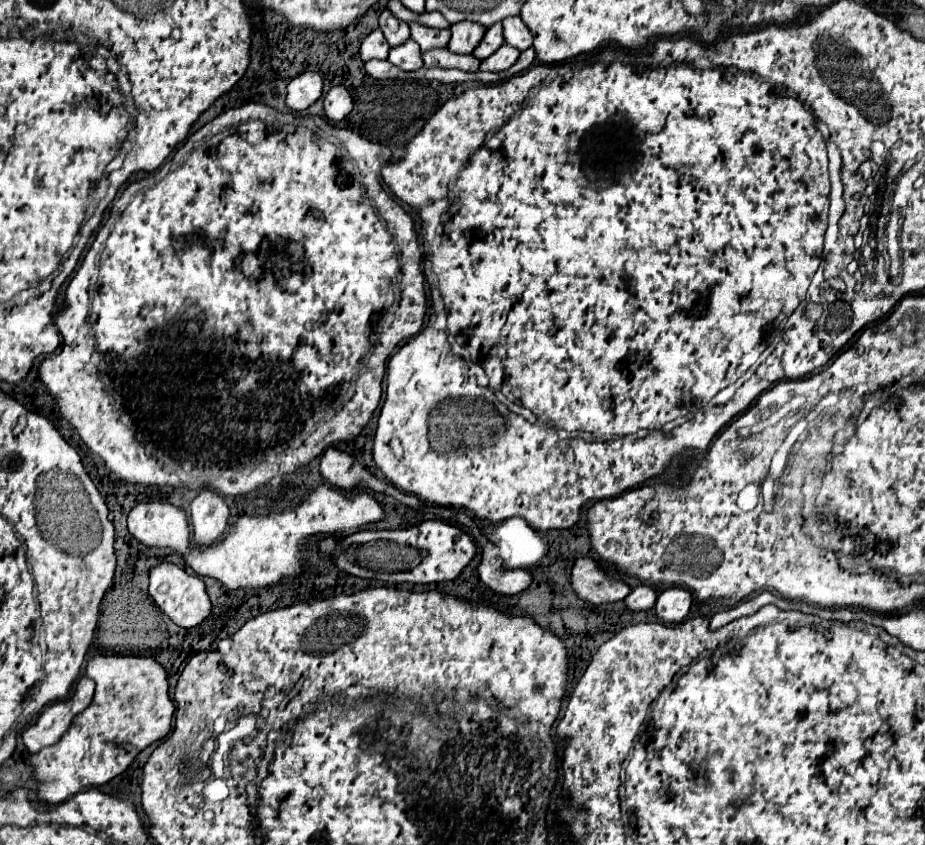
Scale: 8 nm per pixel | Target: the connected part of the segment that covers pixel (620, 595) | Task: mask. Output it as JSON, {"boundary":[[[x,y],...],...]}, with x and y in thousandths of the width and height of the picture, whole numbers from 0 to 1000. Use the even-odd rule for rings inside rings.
{"boundary":[[[625,660],[618,672],[618,698],[638,715],[662,715],[675,710],[681,701],[679,691],[672,686],[657,684],[651,672],[642,665],[642,660]]]}

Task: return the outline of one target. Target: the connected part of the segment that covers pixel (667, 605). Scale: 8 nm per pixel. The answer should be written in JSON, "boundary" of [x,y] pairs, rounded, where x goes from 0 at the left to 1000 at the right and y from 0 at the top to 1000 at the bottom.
{"boundary":[[[722,696],[711,705],[707,724],[718,738],[735,738],[742,731],[746,715],[748,705],[742,696]]]}

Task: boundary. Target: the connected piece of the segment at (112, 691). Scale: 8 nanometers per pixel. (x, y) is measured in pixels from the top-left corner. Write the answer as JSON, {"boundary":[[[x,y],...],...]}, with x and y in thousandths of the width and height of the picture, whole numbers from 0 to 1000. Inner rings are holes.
{"boundary":[[[102,776],[93,788],[93,800],[104,807],[104,821],[99,833],[82,847],[82,852],[63,880],[50,883],[32,897],[37,904],[37,918],[43,925],[41,944],[52,951],[69,949],[89,935],[115,928],[123,918],[132,916],[154,885],[177,873],[184,866],[188,831],[182,821],[179,793],[169,781],[154,776]]]}

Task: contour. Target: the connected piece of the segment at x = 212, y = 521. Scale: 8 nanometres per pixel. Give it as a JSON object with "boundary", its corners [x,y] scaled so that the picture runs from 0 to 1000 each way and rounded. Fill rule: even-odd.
{"boundary":[[[218,580],[208,594],[208,630],[214,646],[234,644],[246,627],[249,604],[240,587],[227,580]]]}

